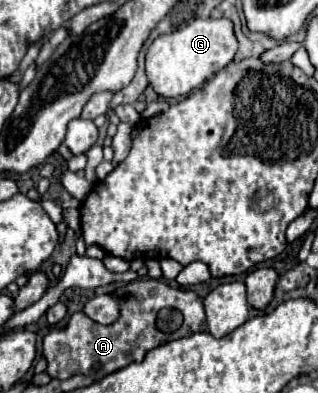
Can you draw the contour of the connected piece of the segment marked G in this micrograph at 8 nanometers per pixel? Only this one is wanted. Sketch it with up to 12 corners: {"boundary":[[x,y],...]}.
{"boundary":[[195,19],[145,55],[151,87],[181,97],[237,53],[231,19]]}

